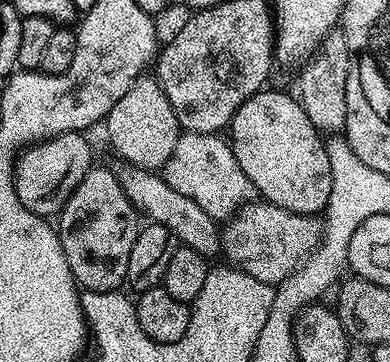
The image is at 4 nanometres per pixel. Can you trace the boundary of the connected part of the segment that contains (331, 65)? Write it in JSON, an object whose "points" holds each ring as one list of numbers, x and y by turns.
{"points":[[340,31,328,33,317,52,300,66,295,96,300,101,307,119,322,135,337,135,344,130,347,119,347,75,349,74,349,52,347,39]]}

